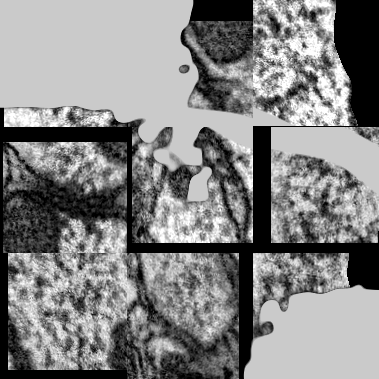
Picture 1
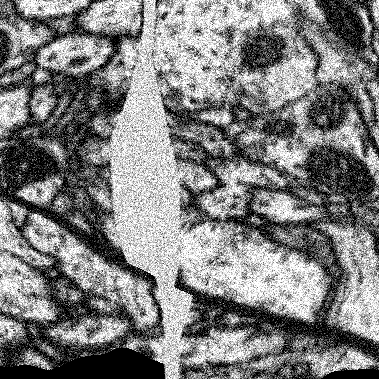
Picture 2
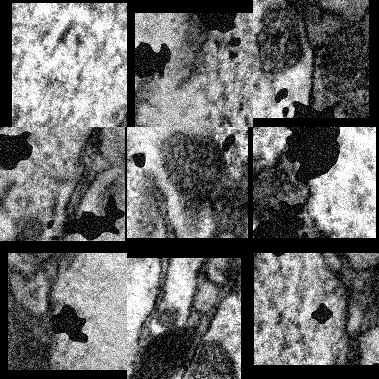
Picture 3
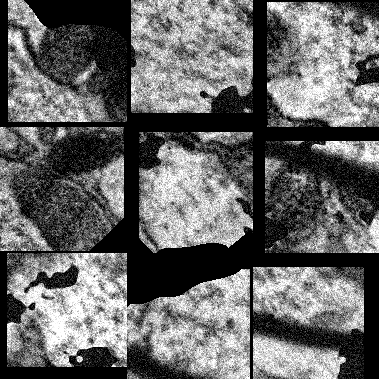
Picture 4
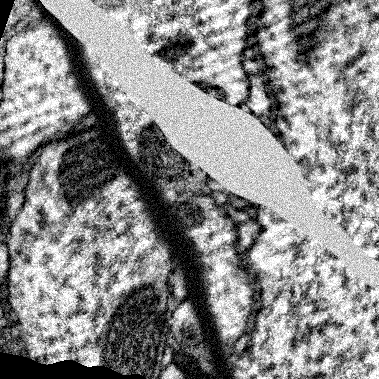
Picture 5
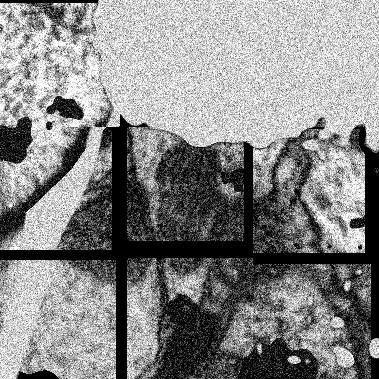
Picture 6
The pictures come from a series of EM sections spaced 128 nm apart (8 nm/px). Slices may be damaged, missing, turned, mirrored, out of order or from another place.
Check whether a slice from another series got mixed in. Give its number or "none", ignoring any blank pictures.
2

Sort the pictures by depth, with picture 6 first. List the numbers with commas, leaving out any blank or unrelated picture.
6, 3, 4, 5, 1

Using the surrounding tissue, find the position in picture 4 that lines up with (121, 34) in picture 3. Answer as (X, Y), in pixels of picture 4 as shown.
(243, 364)

